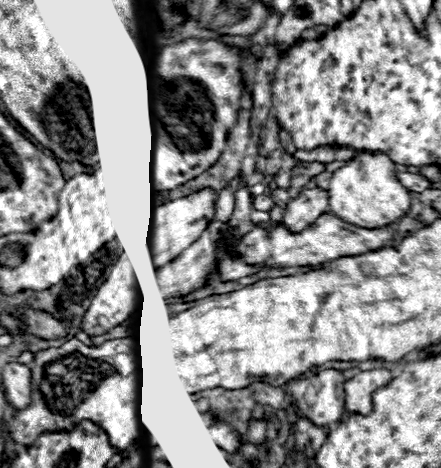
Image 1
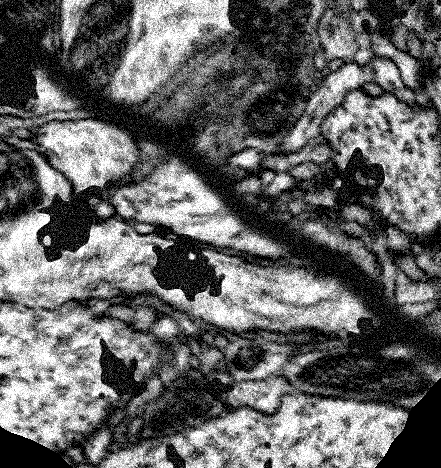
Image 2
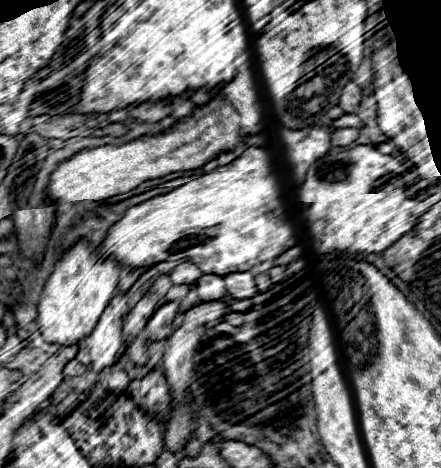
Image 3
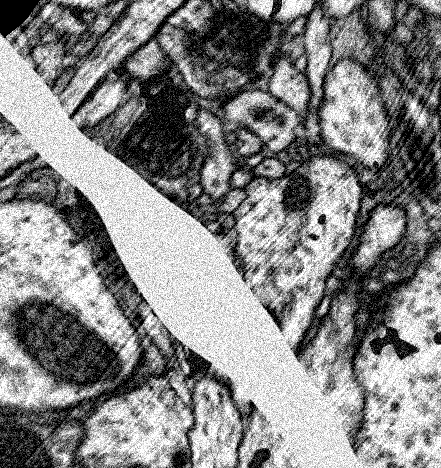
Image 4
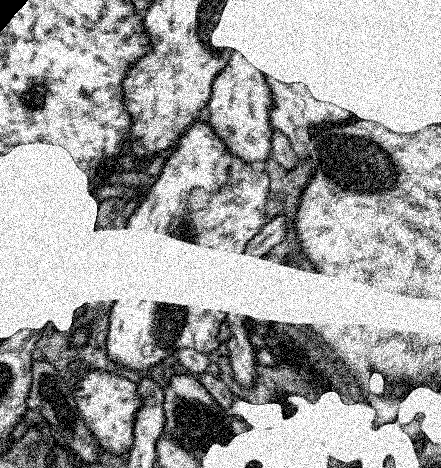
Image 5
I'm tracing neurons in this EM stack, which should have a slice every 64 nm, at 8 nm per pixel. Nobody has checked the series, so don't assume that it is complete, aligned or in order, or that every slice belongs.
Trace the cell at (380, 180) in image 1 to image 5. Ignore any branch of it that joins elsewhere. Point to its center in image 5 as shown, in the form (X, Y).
(105, 400)

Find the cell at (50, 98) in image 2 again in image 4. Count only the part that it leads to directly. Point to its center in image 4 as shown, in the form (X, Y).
(148, 443)

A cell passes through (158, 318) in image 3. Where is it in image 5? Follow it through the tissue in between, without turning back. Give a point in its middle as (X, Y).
(213, 385)

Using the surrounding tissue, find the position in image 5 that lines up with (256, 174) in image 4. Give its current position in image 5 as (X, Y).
(207, 357)

